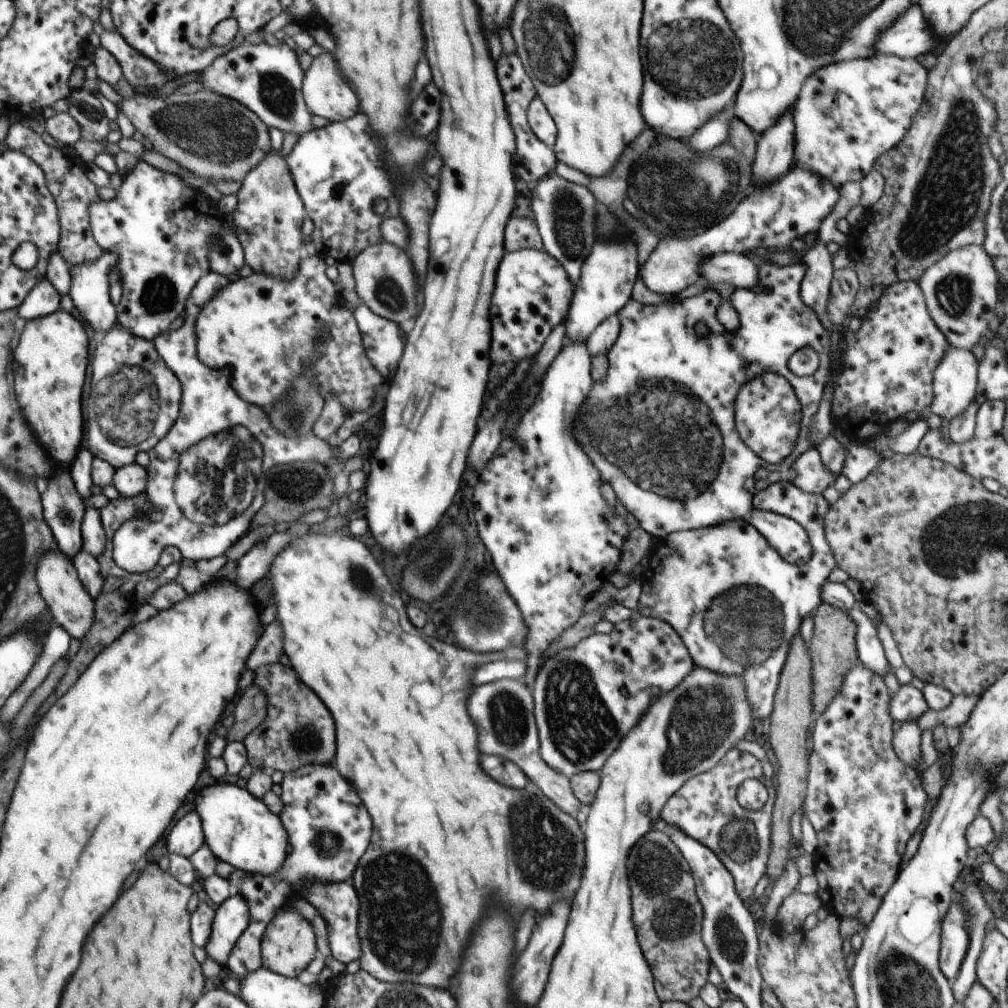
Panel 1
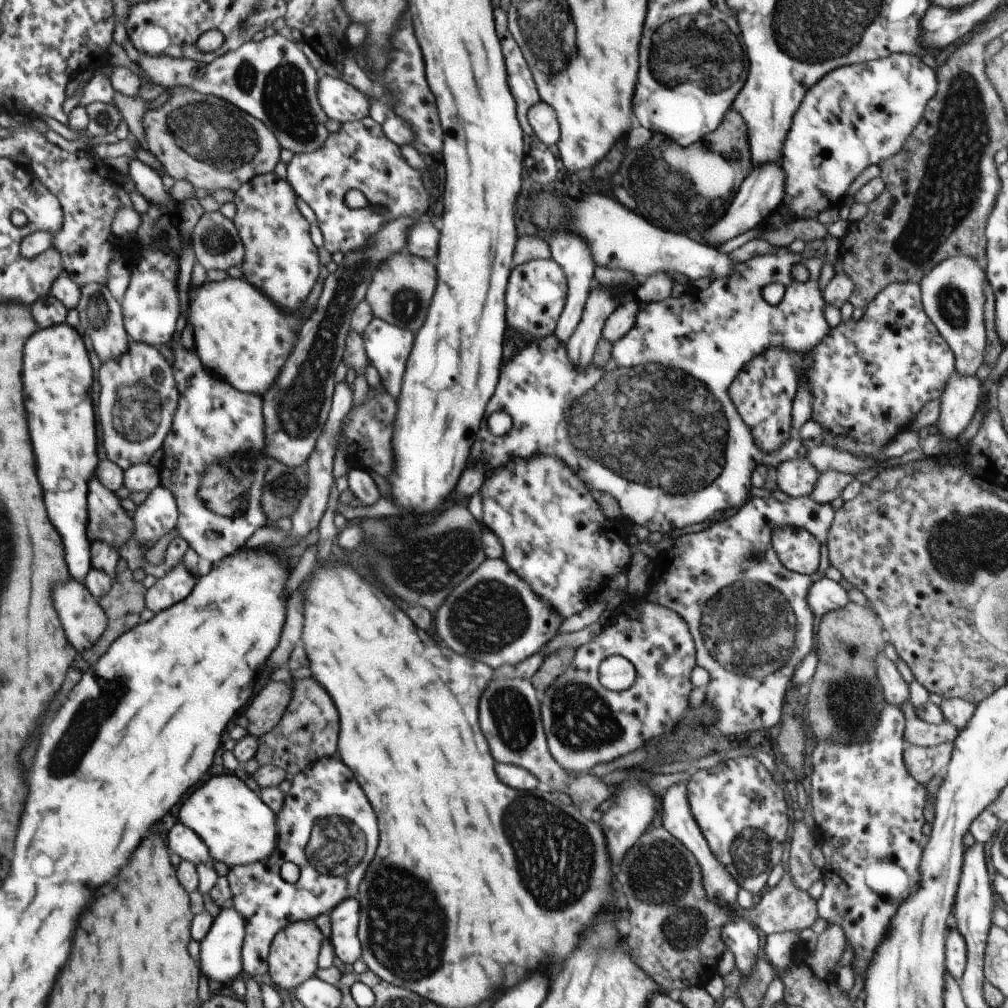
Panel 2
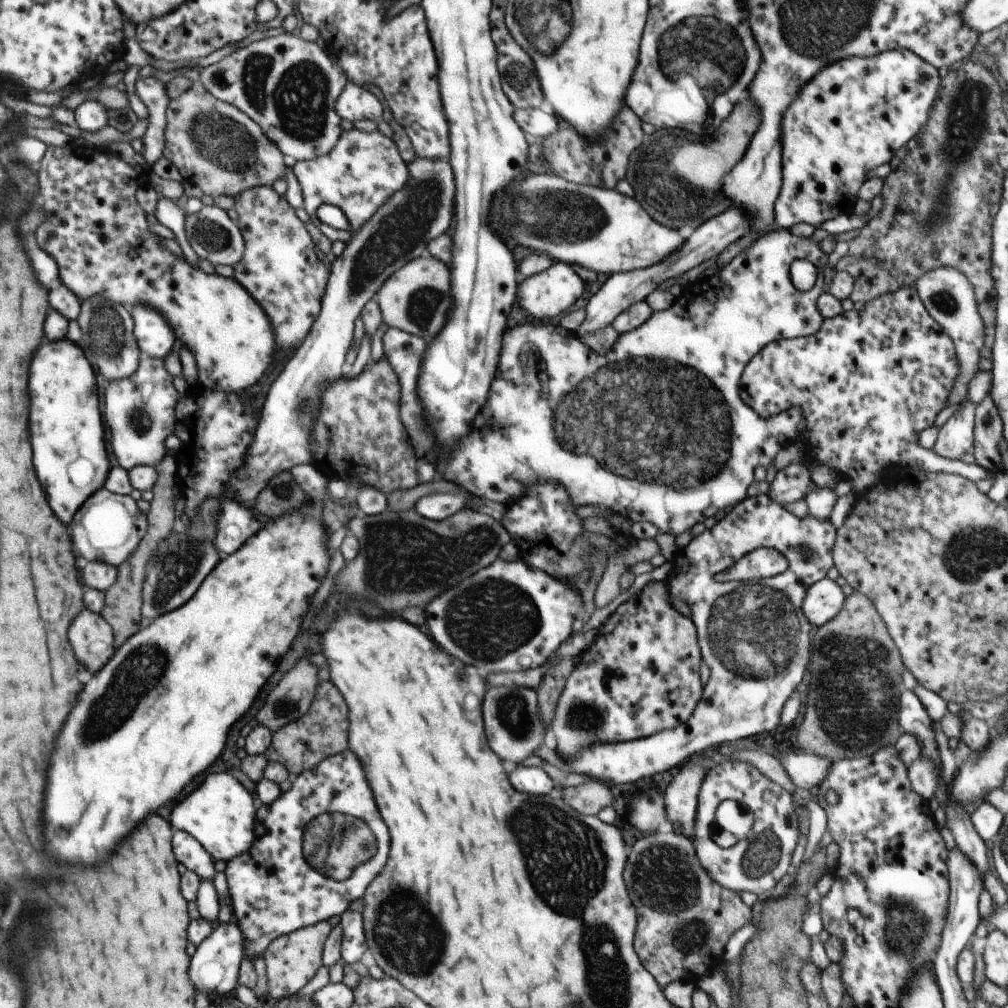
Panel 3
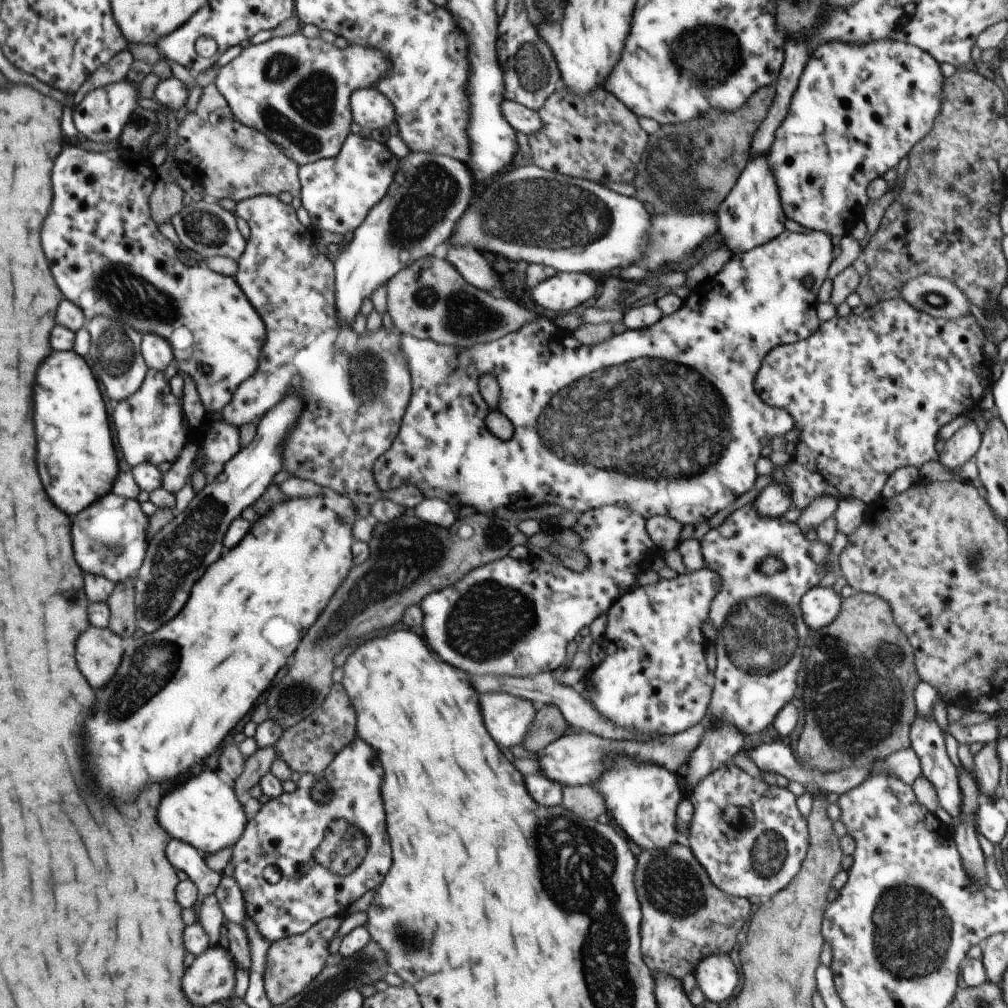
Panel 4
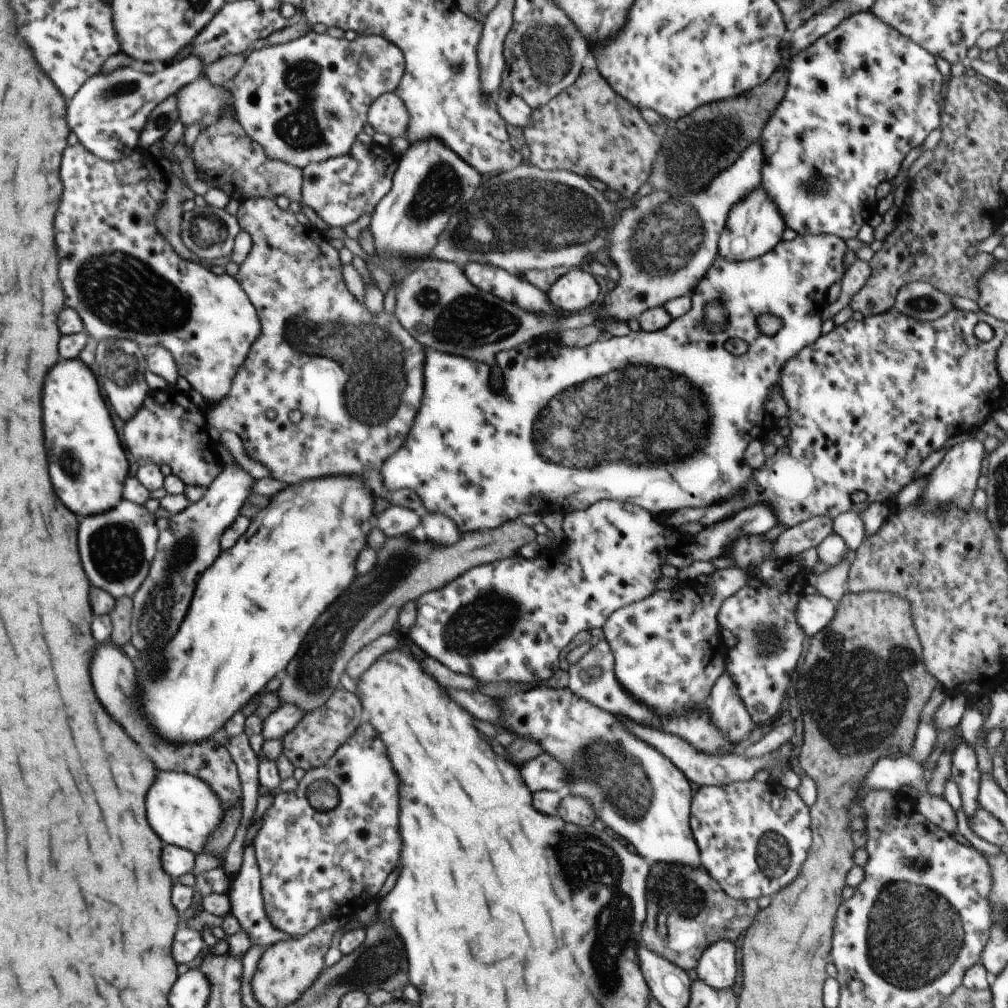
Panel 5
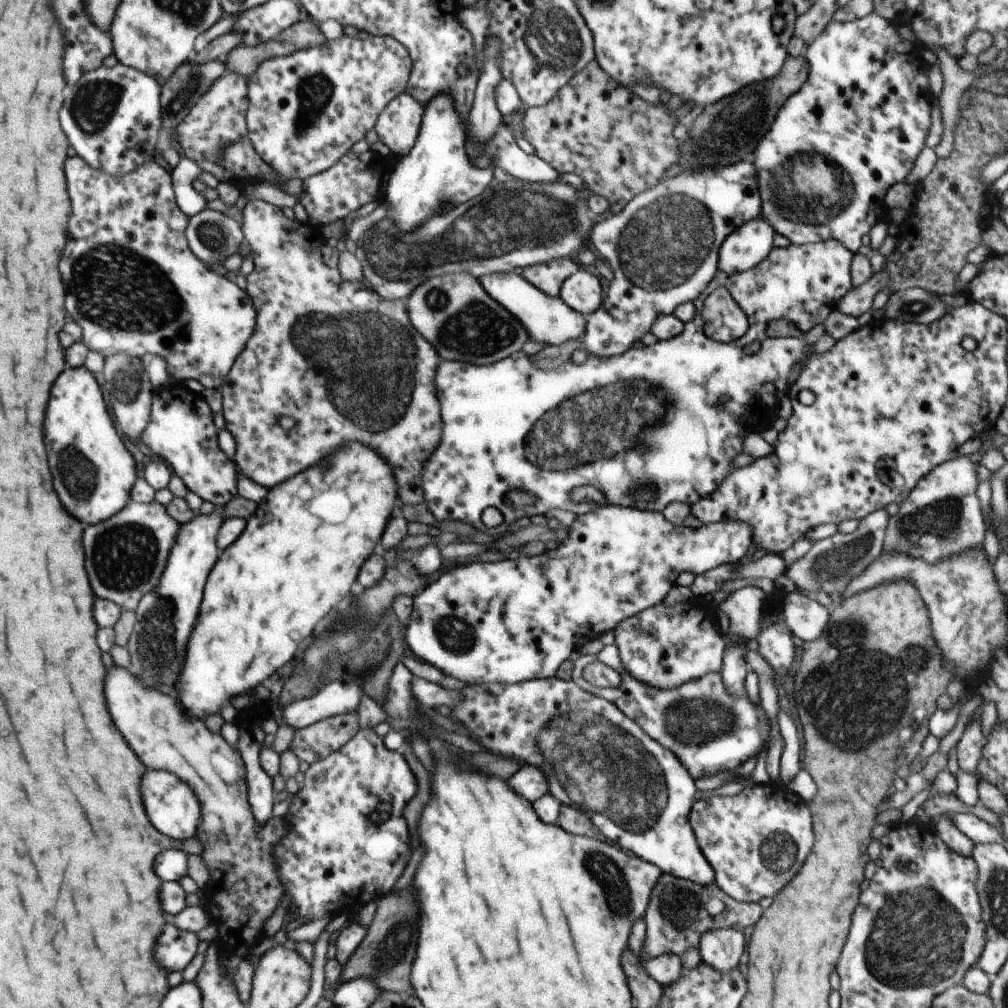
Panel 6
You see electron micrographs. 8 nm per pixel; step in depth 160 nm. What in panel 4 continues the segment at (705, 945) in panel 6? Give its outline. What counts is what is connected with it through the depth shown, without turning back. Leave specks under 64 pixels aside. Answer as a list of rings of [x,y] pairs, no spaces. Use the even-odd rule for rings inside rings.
[[[729,953],[700,959],[693,975],[705,998],[722,1006],[734,996],[740,978]]]

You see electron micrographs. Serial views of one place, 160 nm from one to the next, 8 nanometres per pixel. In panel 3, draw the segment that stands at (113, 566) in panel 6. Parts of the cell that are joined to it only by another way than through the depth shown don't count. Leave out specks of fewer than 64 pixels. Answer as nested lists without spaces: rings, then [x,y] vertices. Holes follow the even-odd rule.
[[[106,487],[87,499],[86,505],[72,520],[76,550],[86,562],[102,561],[118,568],[138,550],[147,534],[147,513],[140,511],[130,495],[110,492]]]

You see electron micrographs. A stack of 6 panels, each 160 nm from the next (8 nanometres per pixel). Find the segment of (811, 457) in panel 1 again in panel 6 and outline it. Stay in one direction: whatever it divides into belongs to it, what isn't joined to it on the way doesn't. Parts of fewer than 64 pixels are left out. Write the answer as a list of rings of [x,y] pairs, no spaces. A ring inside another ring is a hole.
[[[602,502],[596,510],[586,512],[576,516],[576,520],[567,528],[568,535],[565,540],[559,542],[556,550],[545,551],[539,556],[524,556],[516,560],[501,560],[500,562],[479,562],[462,565],[451,571],[444,572],[438,580],[423,588],[413,597],[413,610],[407,629],[405,632],[406,641],[414,656],[418,656],[423,662],[428,662],[431,666],[436,666],[447,676],[451,676],[466,682],[466,685],[476,684],[518,684],[533,679],[548,679],[555,677],[556,672],[570,654],[577,650],[584,643],[588,643],[594,638],[600,638],[604,632],[614,631],[615,627],[622,620],[631,618],[643,612],[646,608],[651,608],[660,604],[667,597],[670,589],[676,585],[676,579],[682,572],[690,572],[693,575],[700,575],[708,570],[726,565],[734,564],[745,558],[750,544],[753,543],[752,526],[746,522],[722,521],[721,523],[703,524],[700,528],[690,528],[686,525],[676,526],[668,522],[660,512],[652,510],[640,510],[632,506],[618,506],[610,502]]]

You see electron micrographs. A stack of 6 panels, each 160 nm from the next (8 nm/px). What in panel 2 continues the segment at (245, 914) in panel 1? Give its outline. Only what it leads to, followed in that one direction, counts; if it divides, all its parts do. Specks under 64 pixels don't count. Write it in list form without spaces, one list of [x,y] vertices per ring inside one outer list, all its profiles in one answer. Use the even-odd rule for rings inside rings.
[[[233,908],[222,911],[213,919],[212,928],[206,938],[200,943],[200,968],[208,980],[216,980],[222,986],[232,984],[233,980],[243,976],[243,964],[241,950],[246,936],[244,919]]]

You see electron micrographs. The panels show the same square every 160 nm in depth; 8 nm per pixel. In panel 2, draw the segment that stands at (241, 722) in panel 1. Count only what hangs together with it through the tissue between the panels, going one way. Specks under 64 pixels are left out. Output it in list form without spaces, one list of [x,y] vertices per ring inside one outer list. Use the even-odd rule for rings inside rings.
[[[271,681],[260,691],[258,695],[253,696],[250,703],[243,710],[242,714],[246,716],[250,722],[246,729],[248,734],[262,736],[264,733],[270,732],[283,717],[285,709],[290,704],[293,693],[293,686],[285,681]]]

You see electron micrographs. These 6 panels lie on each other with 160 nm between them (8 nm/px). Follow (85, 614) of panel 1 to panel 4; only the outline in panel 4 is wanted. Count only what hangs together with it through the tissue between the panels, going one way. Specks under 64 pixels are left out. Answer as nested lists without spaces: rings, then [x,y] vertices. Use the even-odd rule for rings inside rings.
[[[90,626],[90,630],[80,636],[80,668],[84,668],[84,676],[92,680],[92,688],[102,690],[110,676],[116,674],[126,642],[108,628]]]

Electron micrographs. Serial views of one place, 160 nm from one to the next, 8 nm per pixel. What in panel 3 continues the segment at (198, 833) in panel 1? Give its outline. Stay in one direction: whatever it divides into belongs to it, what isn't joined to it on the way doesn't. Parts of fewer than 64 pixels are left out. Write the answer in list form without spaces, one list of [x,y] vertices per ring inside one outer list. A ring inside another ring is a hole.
[[[176,831],[174,840],[176,860],[184,864],[187,870],[198,874],[201,880],[212,881],[215,877],[215,860],[211,853],[200,844],[190,833]]]

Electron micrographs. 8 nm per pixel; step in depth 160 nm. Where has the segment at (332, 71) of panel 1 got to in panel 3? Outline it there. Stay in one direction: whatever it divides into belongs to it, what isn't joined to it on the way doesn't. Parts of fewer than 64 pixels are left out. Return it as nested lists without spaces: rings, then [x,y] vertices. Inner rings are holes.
[[[350,83],[344,87],[338,100],[335,102],[337,115],[344,120],[382,120],[384,108],[374,94],[360,85]]]

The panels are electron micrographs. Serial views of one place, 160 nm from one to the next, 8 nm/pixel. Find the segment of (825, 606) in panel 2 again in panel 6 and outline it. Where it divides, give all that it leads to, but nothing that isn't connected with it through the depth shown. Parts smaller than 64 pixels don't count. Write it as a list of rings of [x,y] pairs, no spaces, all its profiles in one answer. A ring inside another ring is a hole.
[[[797,590],[784,596],[784,608],[781,609],[785,626],[804,643],[817,640],[824,632],[831,616],[830,611]]]

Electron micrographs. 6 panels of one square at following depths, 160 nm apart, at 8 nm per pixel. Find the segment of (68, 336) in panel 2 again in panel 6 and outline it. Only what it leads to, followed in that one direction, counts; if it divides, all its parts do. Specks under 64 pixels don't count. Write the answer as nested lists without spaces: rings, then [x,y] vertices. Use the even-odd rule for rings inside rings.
[[[78,366],[62,372],[54,382],[46,406],[44,444],[54,488],[66,510],[80,522],[98,524],[119,515],[131,502],[136,466],[132,454],[120,440],[120,434],[114,430],[100,386],[90,371]]]

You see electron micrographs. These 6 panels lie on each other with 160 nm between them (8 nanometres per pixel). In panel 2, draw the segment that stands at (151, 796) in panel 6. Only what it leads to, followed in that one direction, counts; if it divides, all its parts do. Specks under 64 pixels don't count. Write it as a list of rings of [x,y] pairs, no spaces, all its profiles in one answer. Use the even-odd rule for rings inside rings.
[[[233,772],[214,776],[198,786],[182,804],[178,812],[178,822],[199,833],[210,849],[213,861],[223,862],[227,867],[247,865],[270,858],[276,848],[277,828],[275,812],[264,801],[248,788],[246,783]]]

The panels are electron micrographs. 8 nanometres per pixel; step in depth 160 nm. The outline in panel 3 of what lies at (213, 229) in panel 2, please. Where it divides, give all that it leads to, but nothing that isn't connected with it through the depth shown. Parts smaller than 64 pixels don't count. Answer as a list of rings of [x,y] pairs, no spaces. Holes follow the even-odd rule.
[[[203,205],[196,214],[196,224],[186,230],[192,234],[193,251],[214,266],[233,267],[243,257],[244,237],[227,211],[219,206]]]

